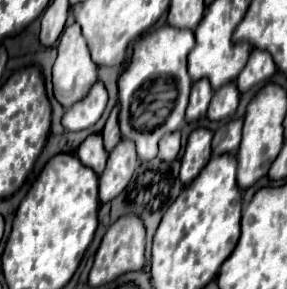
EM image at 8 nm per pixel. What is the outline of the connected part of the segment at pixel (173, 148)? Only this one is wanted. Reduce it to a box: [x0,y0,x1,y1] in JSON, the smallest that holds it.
[158,131,180,161]

